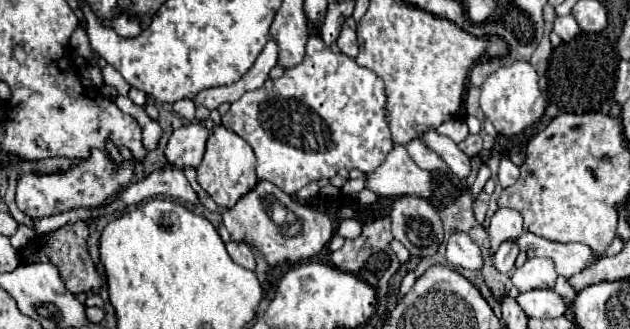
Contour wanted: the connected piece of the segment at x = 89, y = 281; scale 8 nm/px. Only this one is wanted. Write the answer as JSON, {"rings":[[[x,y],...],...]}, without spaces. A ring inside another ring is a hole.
{"rings":[[[75,221],[71,225],[59,227],[57,231],[49,233],[49,235],[41,235],[41,237],[33,237],[21,251],[21,261],[23,263],[37,263],[37,261],[49,261],[53,265],[57,265],[61,279],[67,287],[69,293],[79,295],[79,293],[89,293],[89,291],[97,291],[101,287],[101,277],[87,253],[87,237],[89,237],[89,229],[85,221]]]}

